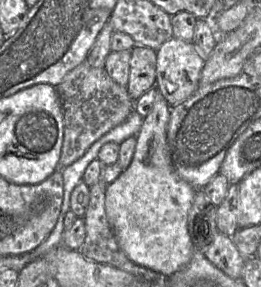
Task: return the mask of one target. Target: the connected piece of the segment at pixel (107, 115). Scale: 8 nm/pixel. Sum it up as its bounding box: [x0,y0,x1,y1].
[56,60,135,168]

